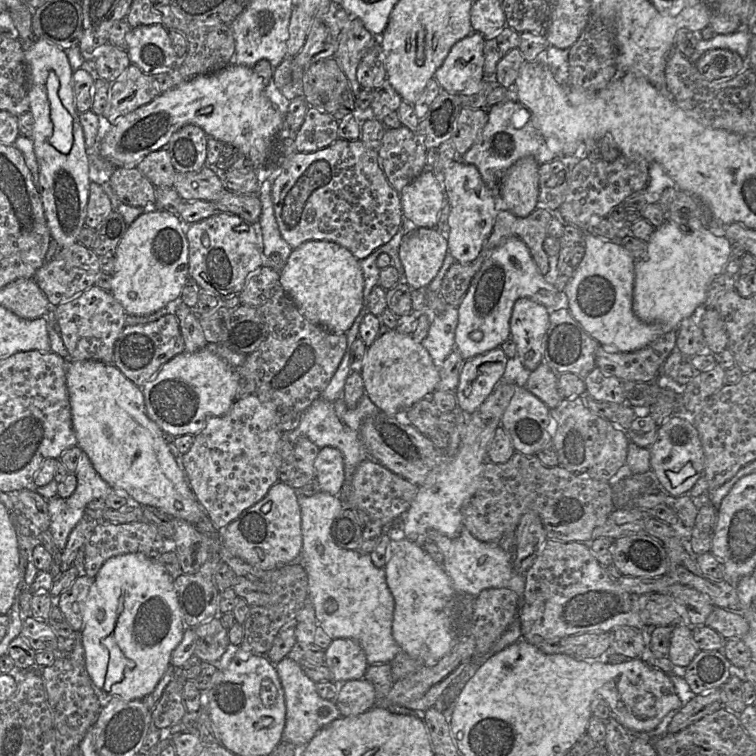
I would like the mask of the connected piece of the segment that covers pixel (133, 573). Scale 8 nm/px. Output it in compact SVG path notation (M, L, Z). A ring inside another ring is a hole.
M128 553L108 559L102 565L93 580L93 584L85 600L83 624L80 631L77 632L81 635L81 642L85 656L86 672L95 687L105 693L107 698L119 697L124 701L131 701L136 699L142 700L144 697L154 691L156 685L163 677L167 667L171 664L170 661L173 650L181 642L184 635L186 625L184 624L182 618L182 612L174 586L174 579L158 561L153 561L142 553ZM99 610L103 610L105 612L105 617L103 620L98 620L96 618L96 614Z

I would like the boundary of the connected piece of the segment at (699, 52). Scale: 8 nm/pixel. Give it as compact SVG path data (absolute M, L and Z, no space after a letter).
M747 25L740 26L737 31L729 34L716 34L709 40L700 39L694 53L688 58L695 63L706 51L712 49L726 49L739 54L743 59L748 56L749 42L752 34L747 30Z

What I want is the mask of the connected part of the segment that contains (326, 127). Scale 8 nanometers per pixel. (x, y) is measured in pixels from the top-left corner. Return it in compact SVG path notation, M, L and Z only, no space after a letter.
M309 107L294 136L293 149L297 152L315 152L328 147L339 137L338 122L327 113Z

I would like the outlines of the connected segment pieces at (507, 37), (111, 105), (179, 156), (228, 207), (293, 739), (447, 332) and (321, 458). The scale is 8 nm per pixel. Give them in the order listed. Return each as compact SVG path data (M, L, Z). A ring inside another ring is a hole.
M505 26L495 36L488 37L484 43L484 78L494 78L499 60L510 50L518 48L519 33Z
M130 64L124 74L111 83L108 104L101 117L113 124L118 118L150 103L160 94L154 77Z
M185 125L170 138L166 150L176 172L198 172L207 165L208 136L196 125Z
M226 189L214 205L218 211L237 215L251 224L259 222L261 216L261 202L257 194L233 193Z
M284 657L275 665L285 696L286 717L282 740L292 743L300 750L325 726L342 717L334 701L321 698L316 691L316 683L308 678L300 665L289 657Z
M448 304L444 312L435 316L430 322L428 334L421 342L438 368L443 365L446 357L455 349L457 324L458 310Z
M325 446L314 462L315 482L319 491L330 495L339 495L343 486L345 471L341 451L335 447Z

